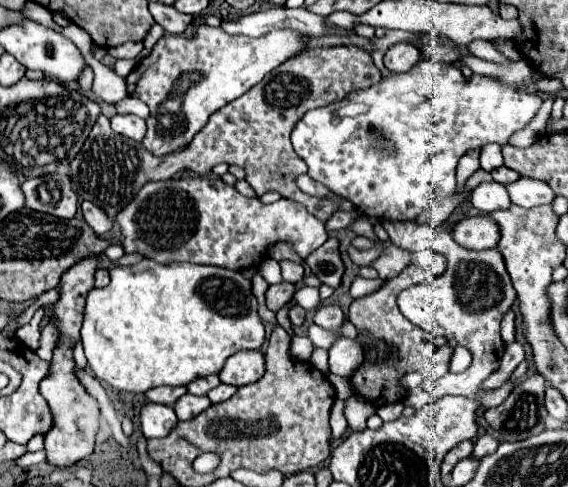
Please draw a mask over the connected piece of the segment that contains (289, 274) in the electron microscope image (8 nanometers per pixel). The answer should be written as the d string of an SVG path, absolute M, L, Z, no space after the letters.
M280 261L280 267L282 267L282 277L284 277L284 281L290 281L290 283L302 281L304 269L302 269L300 263L294 263L294 261Z

